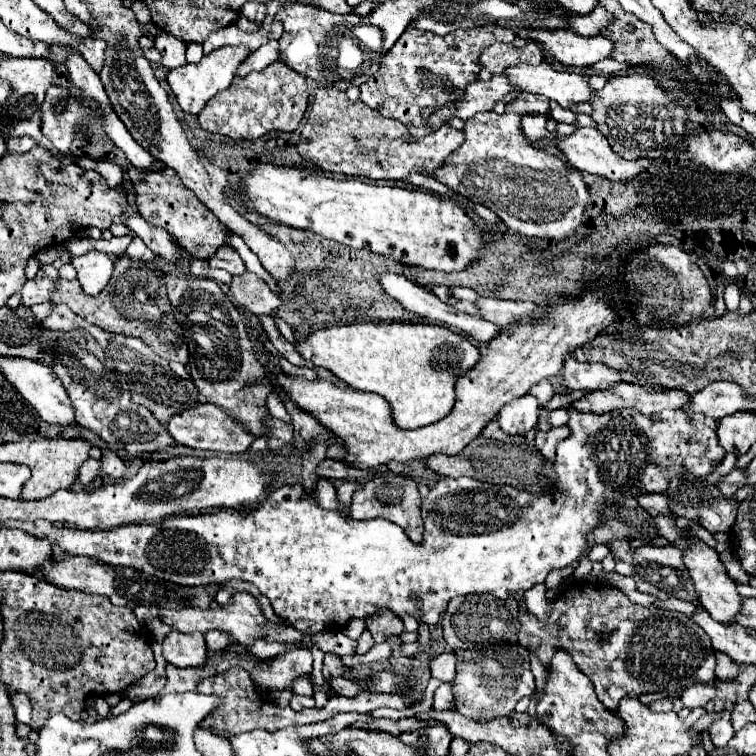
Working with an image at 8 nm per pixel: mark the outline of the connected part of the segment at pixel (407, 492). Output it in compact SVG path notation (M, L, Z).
M397 477L393 481L387 481L387 479L367 481L361 489L355 491L349 511L351 511L353 519L383 517L387 521L393 521L409 535L411 541L415 541L415 543L423 541L423 521L421 521L421 515L419 515L419 511L421 511L421 497L419 497L419 491L417 491L417 483L413 479Z

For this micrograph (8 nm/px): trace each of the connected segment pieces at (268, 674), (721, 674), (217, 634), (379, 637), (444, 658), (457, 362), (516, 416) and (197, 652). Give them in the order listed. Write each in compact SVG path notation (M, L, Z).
M297 649L279 657L273 657L271 669L255 669L251 673L251 679L259 685L265 685L269 689L291 689L293 679L309 675L313 657L307 649Z
M717 653L717 669L715 669L715 675L719 681L729 681L729 679L735 679L740 668L731 663L731 658L723 653Z
M209 631L209 633L205 633L205 641L207 641L207 651L209 653L211 651L221 651L221 649L231 645L229 637L225 633L221 633L221 631Z
M381 611L377 615L371 615L365 619L367 629L371 631L375 643L385 641L389 635L401 635L403 633L403 621L395 617L391 611Z
M441 653L429 661L431 675L443 683L453 683L457 673L457 655L455 653Z
M355 323L339 325L329 329L319 329L311 333L305 341L299 341L297 351L315 367L329 369L335 377L345 381L353 389L373 391L391 403L393 419L401 429L417 429L431 425L455 405L455 379L461 373L473 369L481 359L479 349L463 335L443 327L443 325L421 325L421 323Z
M525 395L521 399L515 399L513 403L507 403L499 411L497 421L507 435L525 435L537 425L537 415L539 415L537 399L533 395Z
M171 631L163 641L163 657L175 667L201 667L205 665L205 647L203 635L187 635L179 631Z

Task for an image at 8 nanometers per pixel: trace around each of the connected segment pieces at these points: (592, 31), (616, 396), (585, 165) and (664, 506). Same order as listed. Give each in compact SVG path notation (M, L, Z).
M597 5L589 15L581 17L575 15L569 23L569 29L579 33L579 35L597 35L605 25L609 25L609 21L613 21L613 17L609 15L609 11L605 11L603 5Z
M619 383L617 387L585 395L575 403L575 407L579 411L591 411L591 413L607 413L613 409L635 407L645 415L653 415L665 409L683 409L689 403L689 399L691 395L687 391L677 389L647 391L645 387L635 383Z
M577 129L573 135L569 137L557 137L551 141L553 147L557 147L559 151L563 151L563 155L567 157L567 161L579 169L579 171L585 171L585 173L591 173L591 175L599 175L603 179L609 179L609 181L615 181L615 183L627 183L631 181L633 177L637 177L641 171L645 171L647 167L651 167L651 159L635 159L635 161L627 161L623 157L619 157L607 143L605 135L601 135L601 131L597 129Z
M645 493L645 495L637 497L637 503L639 503L643 509L647 509L653 517L665 515L665 517L677 519L677 517L669 511L669 503L667 503L667 497L665 497L665 495L659 495L659 493Z

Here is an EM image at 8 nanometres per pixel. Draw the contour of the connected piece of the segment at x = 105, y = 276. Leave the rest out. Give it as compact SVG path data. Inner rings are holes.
M89 251L81 257L71 259L71 265L77 269L77 279L87 295L99 295L99 291L109 283L113 273L113 261L107 253Z

